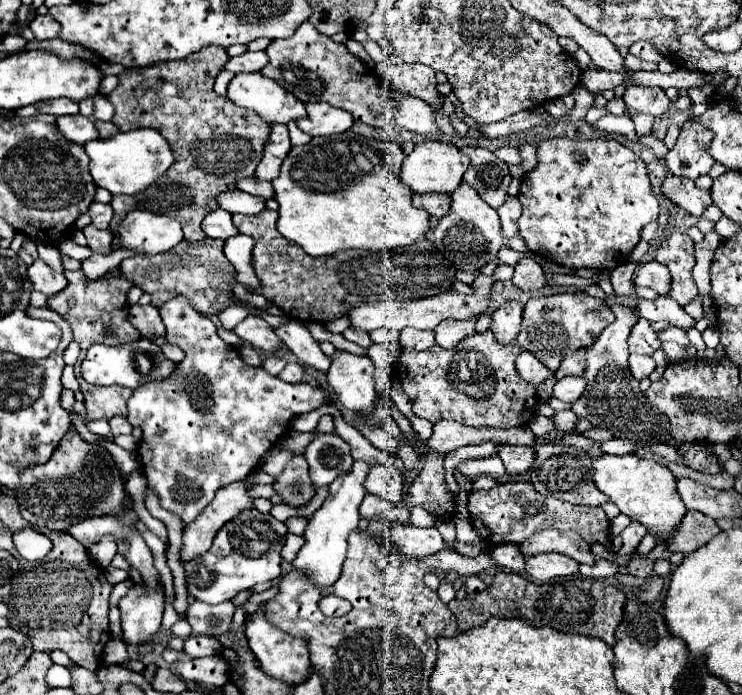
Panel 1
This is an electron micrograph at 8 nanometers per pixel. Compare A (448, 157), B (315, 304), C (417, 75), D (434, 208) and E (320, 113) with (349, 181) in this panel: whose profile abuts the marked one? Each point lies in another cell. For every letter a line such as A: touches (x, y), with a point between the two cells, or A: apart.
A: touches (400, 180)
B: touches (317, 256)
C: apart
D: touches (419, 207)
E: touches (331, 134)

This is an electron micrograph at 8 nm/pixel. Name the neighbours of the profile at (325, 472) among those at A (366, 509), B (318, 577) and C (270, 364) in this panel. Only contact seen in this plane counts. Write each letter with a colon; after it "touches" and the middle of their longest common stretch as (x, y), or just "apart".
A: apart
B: touches (342, 472)
C: apart

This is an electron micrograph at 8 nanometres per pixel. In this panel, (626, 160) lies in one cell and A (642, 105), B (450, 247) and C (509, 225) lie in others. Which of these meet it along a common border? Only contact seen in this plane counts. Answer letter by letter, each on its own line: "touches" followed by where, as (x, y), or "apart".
A: apart
B: touches (525, 243)
C: touches (520, 214)

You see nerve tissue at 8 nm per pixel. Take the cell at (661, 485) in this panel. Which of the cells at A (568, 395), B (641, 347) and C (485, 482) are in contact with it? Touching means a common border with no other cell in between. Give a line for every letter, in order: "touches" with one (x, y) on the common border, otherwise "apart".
A: apart
B: apart
C: apart

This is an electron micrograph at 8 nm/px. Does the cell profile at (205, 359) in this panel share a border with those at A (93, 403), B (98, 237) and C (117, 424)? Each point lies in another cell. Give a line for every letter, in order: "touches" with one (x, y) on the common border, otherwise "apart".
A: touches (127, 403)
B: apart
C: touches (129, 422)

